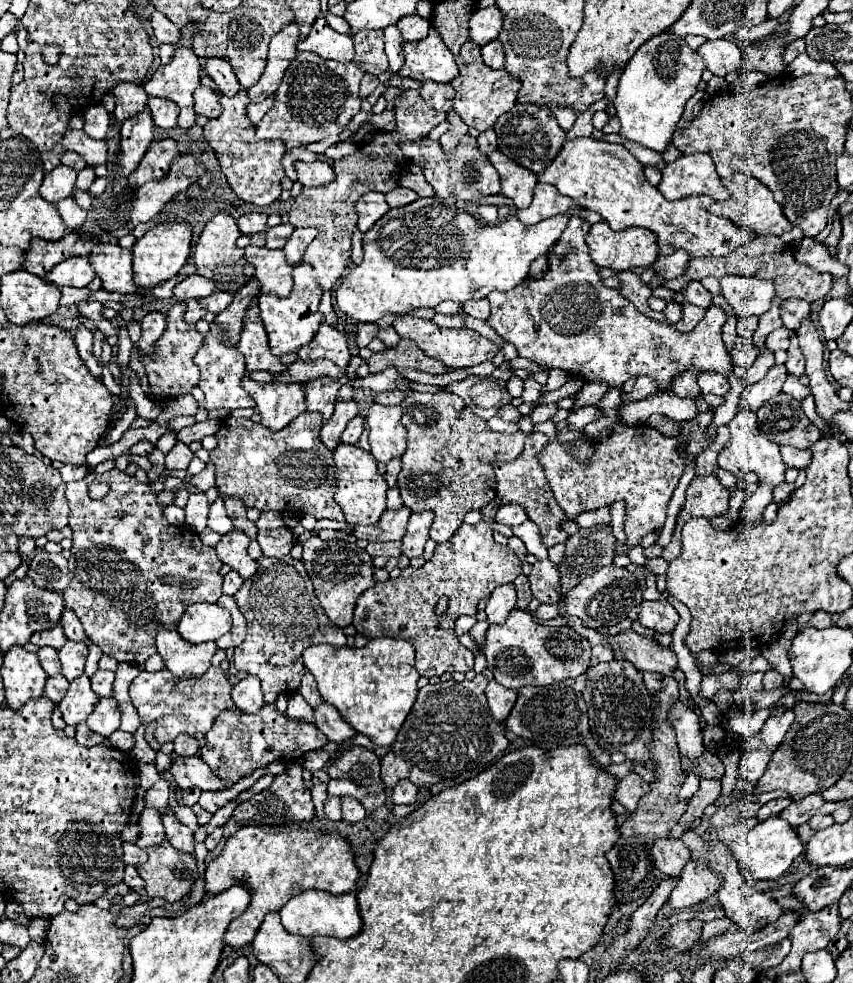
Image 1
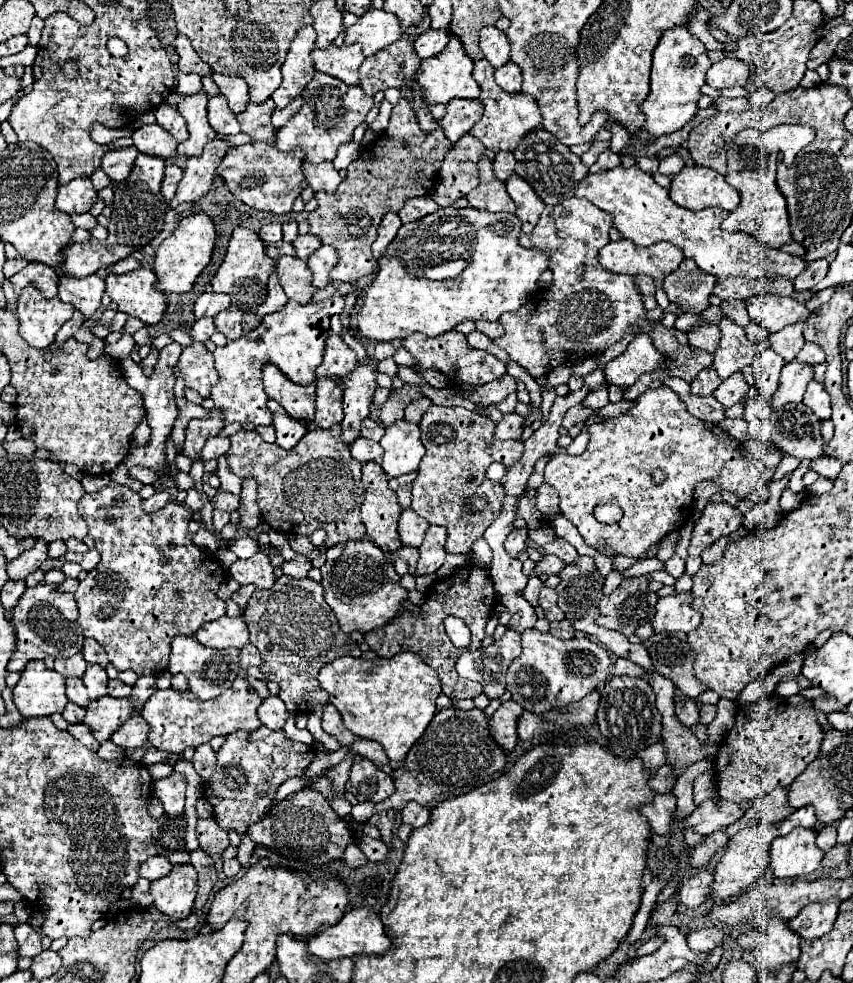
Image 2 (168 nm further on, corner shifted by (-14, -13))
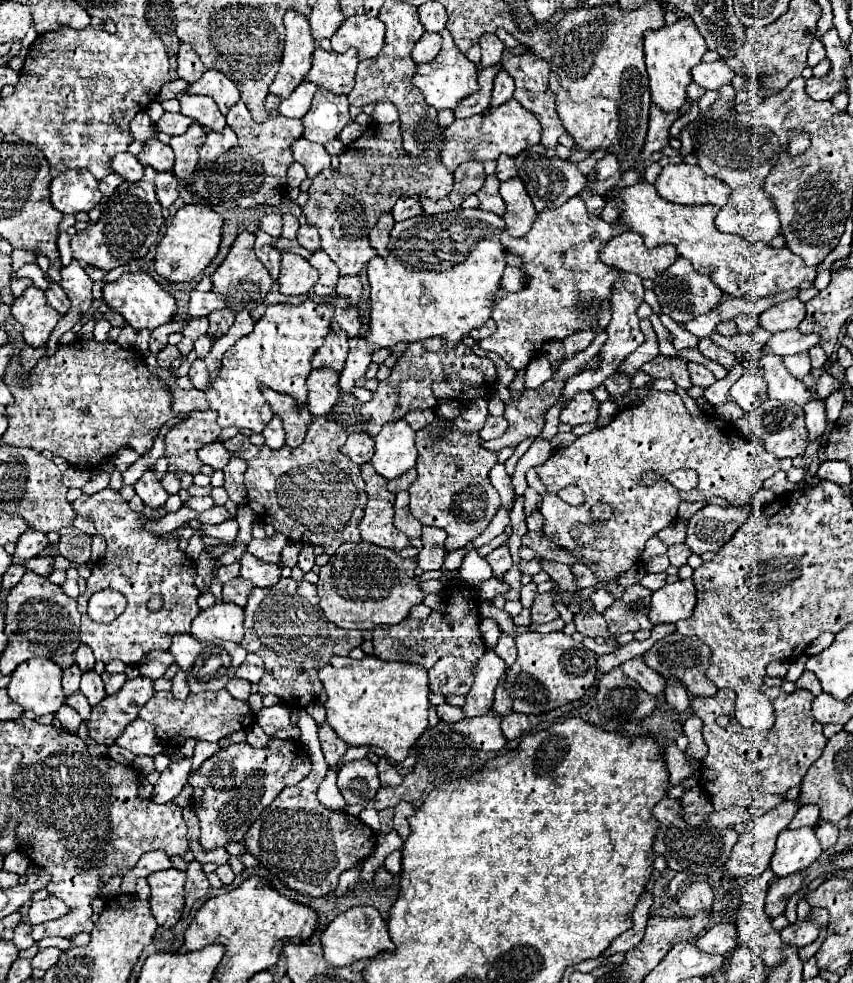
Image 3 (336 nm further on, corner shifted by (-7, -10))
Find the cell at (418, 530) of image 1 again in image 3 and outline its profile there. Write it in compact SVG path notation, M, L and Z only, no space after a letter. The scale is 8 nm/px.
M424 527L422 529L422 541L424 547L418 555L418 569L430 571L430 569L442 569L442 563L446 559L446 533L436 527Z

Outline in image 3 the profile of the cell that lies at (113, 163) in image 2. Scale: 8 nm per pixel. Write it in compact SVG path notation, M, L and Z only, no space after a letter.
M132 153L116 155L116 159L112 159L112 167L126 181L140 181L144 175L144 167L140 165L140 161Z

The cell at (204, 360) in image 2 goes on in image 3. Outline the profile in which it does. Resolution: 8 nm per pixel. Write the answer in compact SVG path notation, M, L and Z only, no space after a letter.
M196 359L196 361L192 363L192 369L190 369L188 377L190 377L192 385L194 385L196 389L200 389L200 391L208 391L210 385L212 385L212 383L210 383L208 369L206 369L206 363L204 363L202 359Z

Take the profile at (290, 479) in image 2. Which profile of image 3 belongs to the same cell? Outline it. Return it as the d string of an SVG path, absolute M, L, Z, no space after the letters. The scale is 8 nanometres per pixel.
M314 417L310 423L310 429L306 433L306 439L300 447L292 449L284 445L282 449L274 451L268 445L252 445L246 435L236 435L228 441L224 441L224 447L240 455L248 461L248 469L244 475L244 485L248 493L248 507L268 525L272 525L278 533L286 535L290 541L296 543L310 543L310 545L322 545L328 555L334 555L336 549L346 541L360 541L358 523L364 517L366 507L366 485L360 477L360 465L352 463L346 455L340 453L340 447L346 443L348 433L342 429L342 425L328 421L326 417Z

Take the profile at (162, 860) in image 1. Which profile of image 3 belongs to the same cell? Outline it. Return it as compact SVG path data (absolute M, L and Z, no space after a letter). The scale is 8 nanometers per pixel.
M166 869L152 873L150 881L150 909L160 927L174 927L184 909L184 883L186 873L178 869Z

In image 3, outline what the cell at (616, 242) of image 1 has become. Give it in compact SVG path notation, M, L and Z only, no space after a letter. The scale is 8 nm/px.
M634 231L614 237L600 255L606 265L620 271L636 273L642 279L654 279L678 259L676 247L660 245L656 249L648 249L644 245L644 239Z

